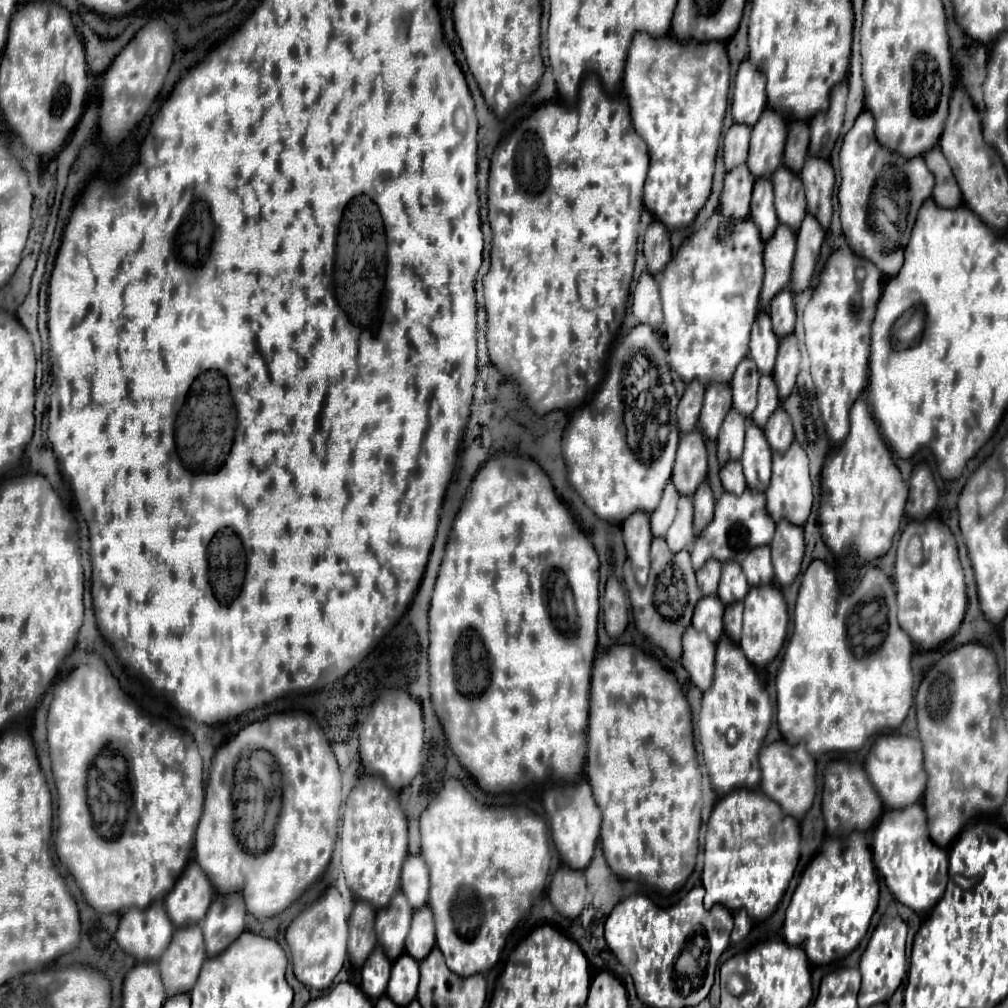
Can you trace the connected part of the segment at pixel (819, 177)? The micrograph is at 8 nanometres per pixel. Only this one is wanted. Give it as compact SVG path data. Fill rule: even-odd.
M808 155L800 171L800 179L806 189L808 209L820 219L820 225L828 229L832 219L832 191L834 191L834 169L828 159Z

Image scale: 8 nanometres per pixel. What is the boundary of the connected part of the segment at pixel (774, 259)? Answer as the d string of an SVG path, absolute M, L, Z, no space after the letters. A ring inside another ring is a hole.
M778 225L764 247L764 287L760 293L760 307L766 309L770 299L786 289L792 277L792 259L796 251L796 233L788 225Z

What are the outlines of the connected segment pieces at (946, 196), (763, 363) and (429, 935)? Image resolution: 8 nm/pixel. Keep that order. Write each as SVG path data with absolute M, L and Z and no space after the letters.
M934 147L932 151L928 151L924 155L924 161L928 163L928 169L936 177L932 199L936 199L936 203L940 203L940 207L956 207L956 205L960 205L962 203L960 187L958 187L958 183L956 183L956 179L952 175L952 169L950 169L948 161L944 159L940 147Z
M758 309L754 325L752 325L752 341L750 341L750 359L758 365L760 375L768 375L774 371L778 351L778 335L772 331L772 321L768 313Z
M424 905L424 907L416 909L414 915L412 915L410 933L408 933L408 939L406 939L406 951L416 961L420 961L428 955L428 951L434 947L434 943L436 943L436 937L434 937L432 911L430 911L428 905Z

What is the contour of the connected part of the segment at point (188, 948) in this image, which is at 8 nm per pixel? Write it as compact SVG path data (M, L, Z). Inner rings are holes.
M194 923L188 927L178 927L172 935L168 951L164 951L158 961L166 995L172 997L178 993L190 993L204 959L206 951L200 935L200 925Z

